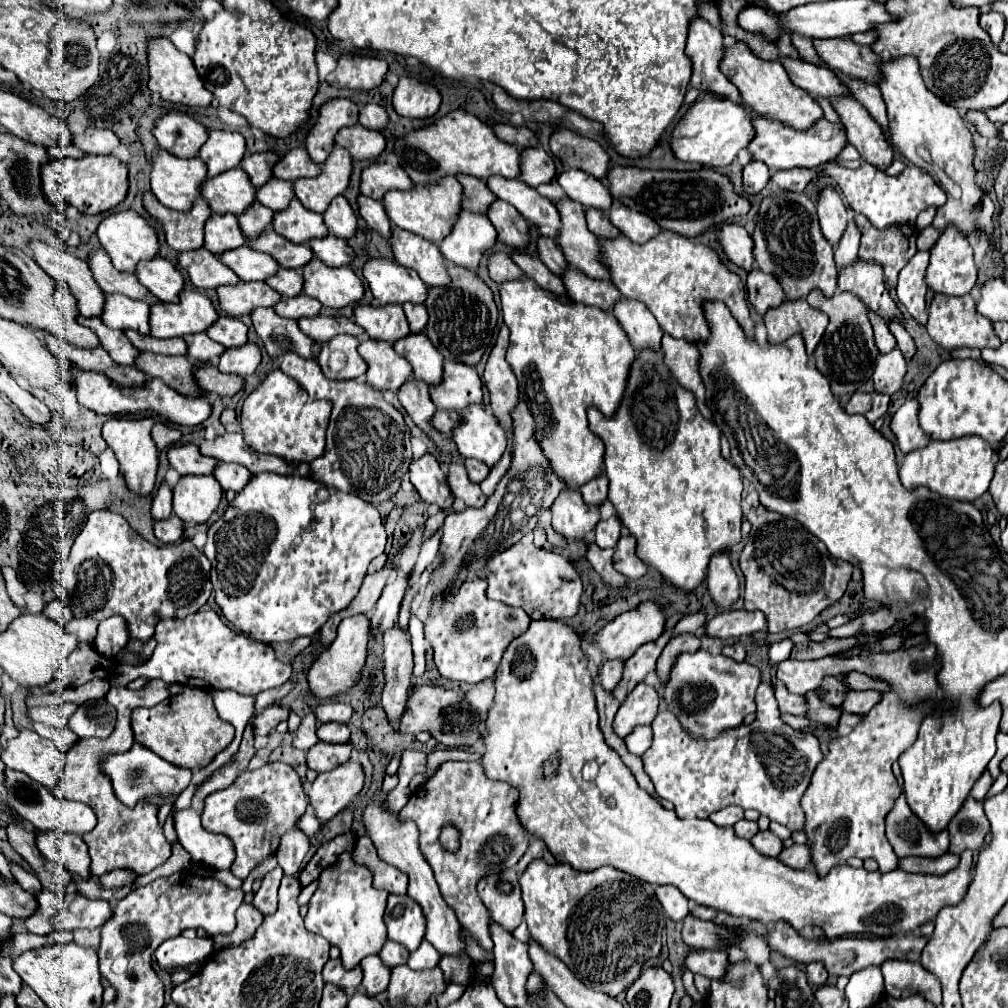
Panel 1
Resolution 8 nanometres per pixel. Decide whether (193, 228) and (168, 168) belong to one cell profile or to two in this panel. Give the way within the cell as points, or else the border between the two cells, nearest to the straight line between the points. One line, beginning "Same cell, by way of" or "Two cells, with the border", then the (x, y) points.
Two cells, with the border (150, 191), (152, 191), (156, 199), (163, 206), (177, 212), (188, 212), (193, 208), (194, 201), (201, 197)

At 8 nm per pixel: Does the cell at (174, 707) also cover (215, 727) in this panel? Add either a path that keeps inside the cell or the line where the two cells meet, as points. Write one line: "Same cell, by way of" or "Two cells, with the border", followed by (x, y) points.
Same cell, by way of (195, 712)

